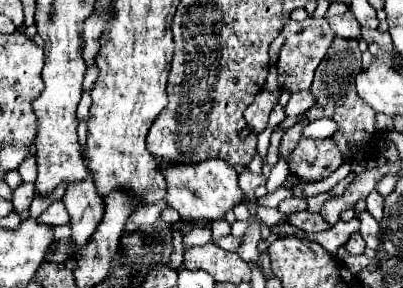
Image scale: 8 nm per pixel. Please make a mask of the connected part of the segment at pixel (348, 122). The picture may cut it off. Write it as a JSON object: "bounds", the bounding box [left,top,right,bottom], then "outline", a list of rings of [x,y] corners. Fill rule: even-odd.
{"bounds":[279,38,381,162],"outline":[[[335,38],[325,60],[317,66],[317,72],[315,72],[315,78],[313,78],[313,84],[311,84],[311,92],[313,96],[317,96],[317,104],[313,104],[313,108],[309,108],[309,112],[305,112],[305,116],[295,124],[291,126],[283,138],[281,138],[281,144],[279,144],[279,156],[285,158],[289,162],[289,152],[299,144],[301,136],[303,136],[303,128],[311,122],[311,120],[317,120],[317,118],[329,118],[337,124],[337,132],[331,136],[335,140],[335,144],[341,148],[341,154],[343,154],[343,162],[351,162],[351,146],[359,146],[363,148],[363,152],[367,156],[375,156],[381,148],[381,138],[375,128],[375,112],[373,108],[369,108],[355,92],[353,88],[353,80],[357,76],[357,72],[361,72],[361,52],[357,48],[357,40],[345,40],[345,38]]]}

